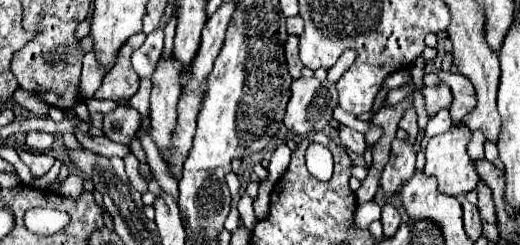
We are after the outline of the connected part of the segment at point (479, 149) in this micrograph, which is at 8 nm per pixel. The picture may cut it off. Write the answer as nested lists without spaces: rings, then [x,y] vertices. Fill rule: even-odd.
[[[480,132],[472,134],[472,140],[468,144],[468,154],[472,160],[484,160],[484,136]]]

